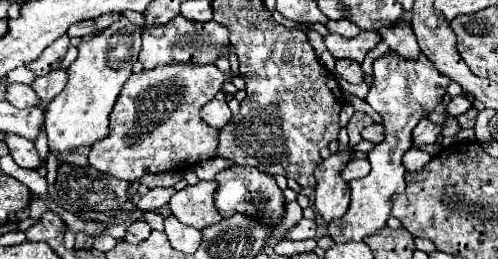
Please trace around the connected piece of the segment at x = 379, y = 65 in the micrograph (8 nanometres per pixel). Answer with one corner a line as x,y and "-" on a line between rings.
390,51
386,57
374,61
374,83
370,85
366,101
382,117
384,141
374,145
374,149
368,153
368,161
372,165
370,173
348,183
352,191
350,209
344,217
328,223
328,235
334,241
362,241
366,235
374,235
386,225
386,219
390,215
390,197
406,189
406,167
402,163
402,157
412,147
412,129
420,119
426,117
426,109
438,107
448,83
450,79
438,73
426,55
420,55
418,61
404,61

